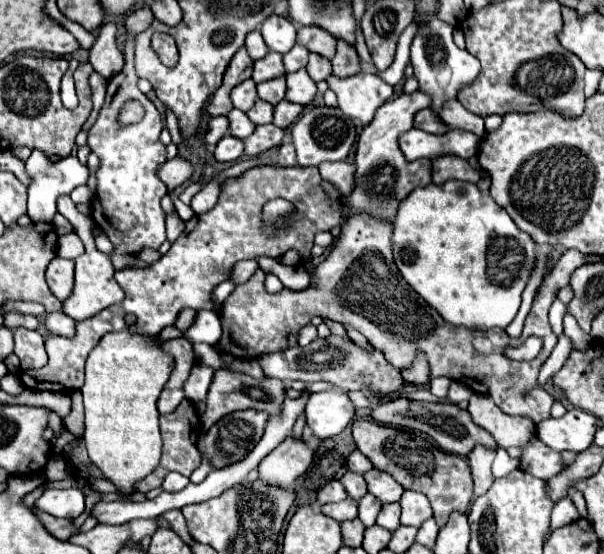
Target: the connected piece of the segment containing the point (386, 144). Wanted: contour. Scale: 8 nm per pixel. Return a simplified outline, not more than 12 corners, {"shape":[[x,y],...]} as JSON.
{"shape":[[422,90],[392,98],[362,130],[356,210],[394,220],[430,160],[408,162],[398,136],[430,108]]}

